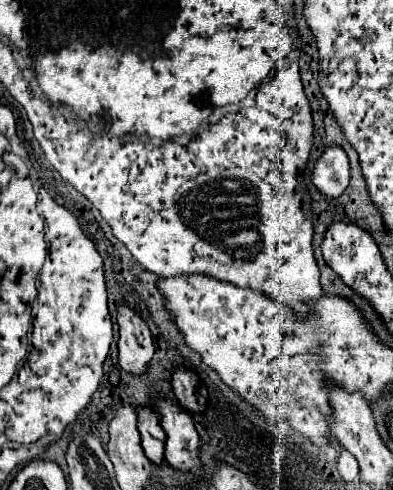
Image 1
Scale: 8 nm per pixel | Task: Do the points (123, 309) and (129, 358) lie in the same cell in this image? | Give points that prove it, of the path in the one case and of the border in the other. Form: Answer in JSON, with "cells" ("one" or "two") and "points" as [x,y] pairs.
{"cells":"one","points":[[132,352]]}

